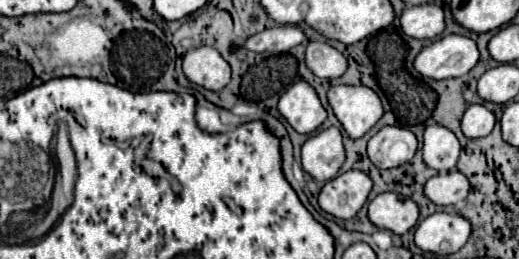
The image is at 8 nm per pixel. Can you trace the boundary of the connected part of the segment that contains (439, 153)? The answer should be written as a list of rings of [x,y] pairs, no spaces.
[[[428,125],[424,131],[424,163],[434,171],[452,171],[460,155],[460,141],[444,125]]]

